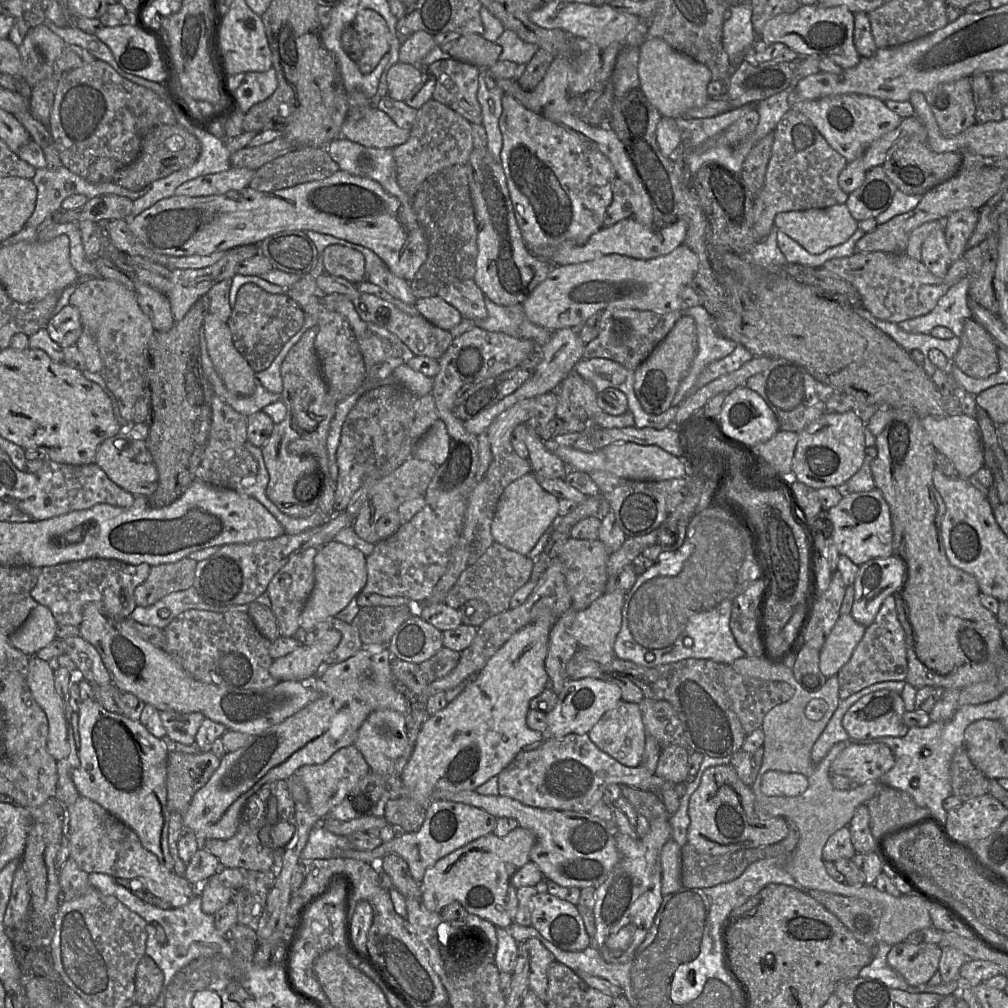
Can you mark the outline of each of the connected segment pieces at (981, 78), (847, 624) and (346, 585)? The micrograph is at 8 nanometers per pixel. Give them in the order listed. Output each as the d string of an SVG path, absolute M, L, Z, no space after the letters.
M985 73L970 76L972 98L975 106L975 124L990 121L1001 121L1003 118L1002 104L994 97L993 87Z
M851 614L839 616L820 650L819 669L826 678L837 675L849 661L865 629Z
M332 540L318 549L314 558L314 576L313 590L299 618L299 625L305 631L336 616L361 593L366 583L366 557L360 550Z

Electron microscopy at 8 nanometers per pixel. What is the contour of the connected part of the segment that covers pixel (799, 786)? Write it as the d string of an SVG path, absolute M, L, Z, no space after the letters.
M768 771L761 783L761 792L765 796L794 797L808 788L808 779L799 773Z

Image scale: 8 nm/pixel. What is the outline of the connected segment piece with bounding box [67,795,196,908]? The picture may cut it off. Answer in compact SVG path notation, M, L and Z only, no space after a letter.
M84 796L67 807L70 855L87 873L103 873L112 878L139 881L144 888L168 902L172 908L188 904L196 895L194 885L174 871L164 868L156 855L145 849L134 830L98 803Z

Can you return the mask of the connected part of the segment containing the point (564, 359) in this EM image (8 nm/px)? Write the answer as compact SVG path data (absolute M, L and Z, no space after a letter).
M563 328L553 332L551 339L542 347L542 361L537 368L532 372L531 377L522 384L515 392L506 396L497 404L481 413L474 419L464 421L465 429L475 436L480 435L493 420L502 412L509 409L520 400L528 398L536 398L539 395L547 392L555 391L567 375L574 370L575 364L583 358L583 353L586 344L584 344L580 336L570 328Z

